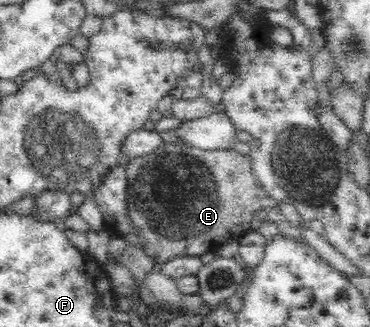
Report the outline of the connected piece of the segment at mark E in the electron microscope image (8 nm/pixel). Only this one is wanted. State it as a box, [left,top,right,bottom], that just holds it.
[124,144,280,266]

